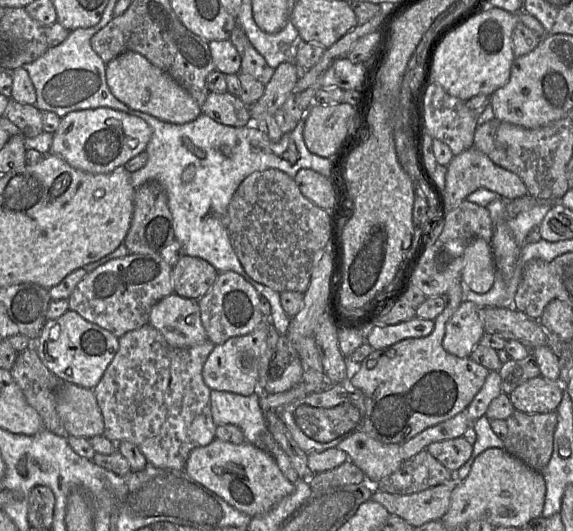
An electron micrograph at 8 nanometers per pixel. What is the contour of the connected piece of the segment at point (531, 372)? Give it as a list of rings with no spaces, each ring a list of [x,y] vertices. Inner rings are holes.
[[[532,353],[521,360],[511,359],[502,364],[498,372],[501,378],[501,390],[507,395],[522,383],[531,378],[539,377],[541,374]]]

